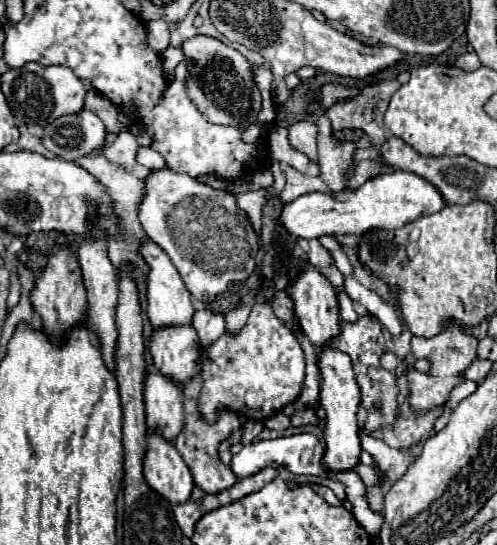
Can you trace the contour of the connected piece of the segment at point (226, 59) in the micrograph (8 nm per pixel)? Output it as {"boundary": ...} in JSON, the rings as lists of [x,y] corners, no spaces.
{"boundary":[[[196,36],[186,40],[182,46],[184,56],[188,56],[194,66],[190,70],[190,100],[198,104],[198,110],[212,122],[224,126],[248,128],[254,124],[262,96],[252,80],[252,64],[236,50],[228,48],[220,40],[208,36]]]}

